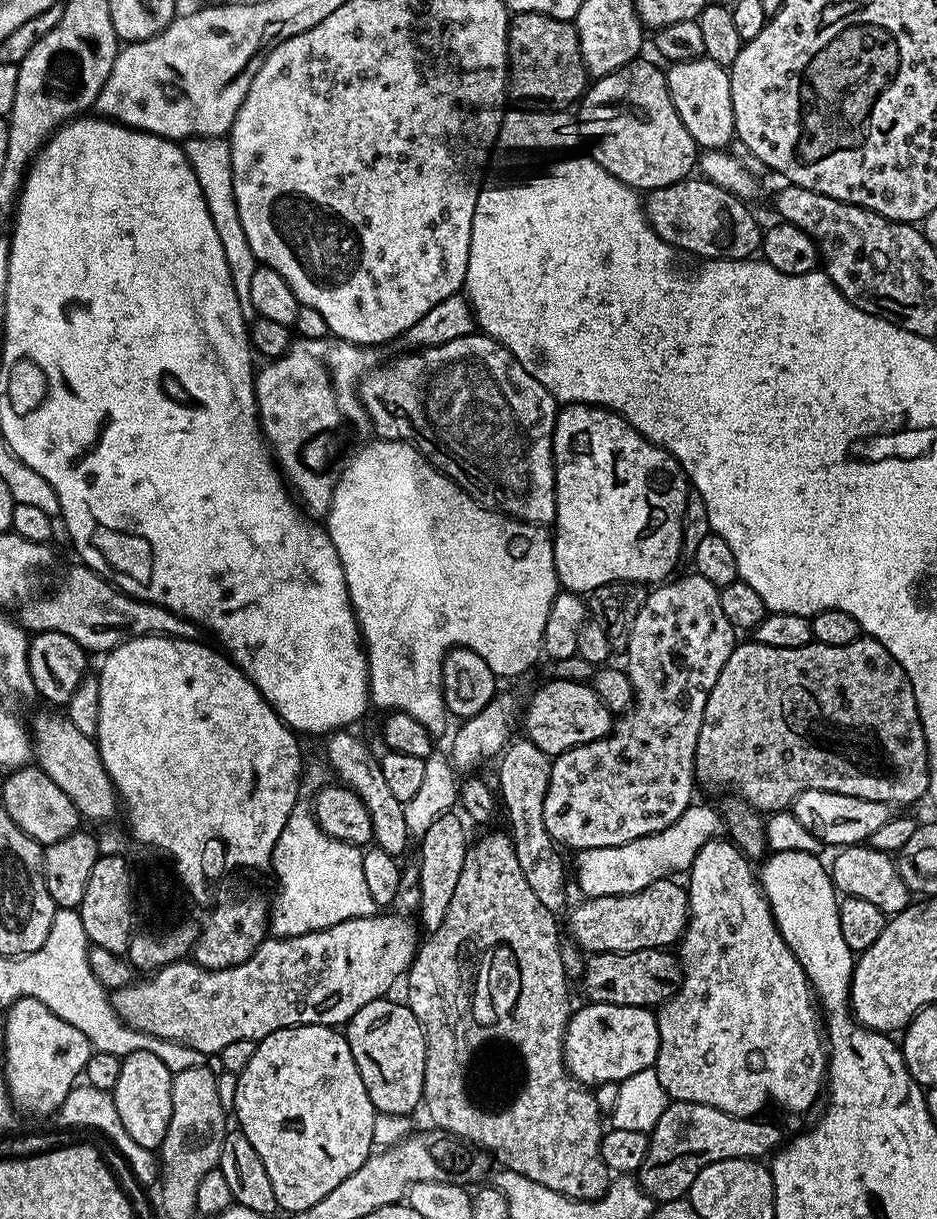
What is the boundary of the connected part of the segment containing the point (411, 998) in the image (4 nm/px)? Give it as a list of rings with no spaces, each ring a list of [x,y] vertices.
[[[501,830],[501,832],[486,833],[477,844],[475,842],[469,847],[463,863],[462,874],[459,875],[458,886],[455,887],[454,894],[451,897],[450,906],[446,909],[446,916],[442,919],[442,926],[439,926],[438,930],[434,930],[430,933],[427,937],[429,940],[426,941],[425,944],[423,941],[423,943],[421,943],[416,949],[416,957],[413,958],[412,965],[409,966],[406,973],[406,981],[408,980],[409,988],[406,1003],[408,1009],[418,1018],[418,1022],[422,1026],[424,1037],[426,1038],[426,1074],[424,1075],[424,1098],[422,1101],[422,1108],[423,1111],[428,1111],[429,1118],[436,1123],[433,1125],[435,1125],[439,1131],[457,1137],[461,1141],[467,1142],[469,1145],[475,1146],[477,1149],[491,1154],[494,1157],[495,1163],[497,1160],[497,1162],[500,1163],[500,1166],[503,1166],[507,1171],[513,1172],[514,1174],[522,1174],[526,1178],[530,1178],[530,1182],[538,1182],[538,1186],[546,1186],[550,1190],[554,1190],[563,1196],[568,1196],[572,1200],[598,1200],[603,1196],[610,1183],[608,1164],[604,1161],[604,1155],[600,1153],[600,1142],[602,1139],[600,1119],[602,1119],[602,1113],[595,1095],[593,1095],[585,1085],[572,1079],[572,1077],[568,1075],[568,1068],[564,1064],[564,1035],[566,1034],[568,1020],[574,1011],[574,1004],[571,1004],[571,1002],[568,1001],[569,977],[564,970],[564,963],[562,962],[562,945],[560,945],[560,932],[562,936],[562,928],[561,925],[560,928],[556,925],[556,920],[558,920],[557,913],[546,910],[546,906],[542,906],[542,902],[538,902],[538,897],[534,895],[534,890],[530,890],[530,885],[526,883],[526,877],[522,874],[522,866],[518,866],[518,854],[514,854],[511,835],[504,830]]]

